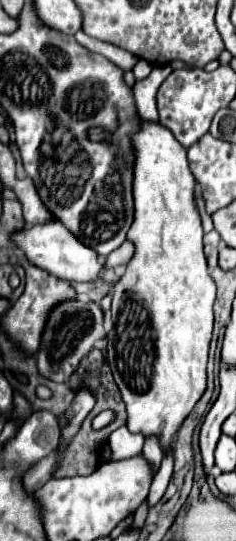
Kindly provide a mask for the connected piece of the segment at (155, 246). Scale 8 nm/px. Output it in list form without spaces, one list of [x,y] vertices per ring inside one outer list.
[[[137,121],[137,131],[129,135],[133,147],[133,201],[135,219],[127,233],[135,253],[123,277],[113,287],[113,329],[107,333],[107,363],[127,405],[127,427],[133,433],[159,435],[161,447],[175,441],[183,419],[205,391],[207,351],[213,331],[215,283],[203,253],[203,227],[195,199],[195,179],[187,167],[187,151],[169,129],[157,121]]]

